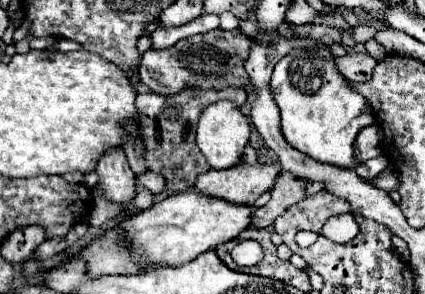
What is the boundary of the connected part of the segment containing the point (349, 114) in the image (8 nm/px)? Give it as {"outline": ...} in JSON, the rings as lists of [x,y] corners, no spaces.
{"outline":[[[290,50],[276,66],[270,80],[270,92],[280,108],[280,126],[286,142],[322,164],[352,168],[362,180],[374,178],[388,166],[388,158],[381,155],[363,164],[356,163],[354,138],[360,128],[376,122],[372,106],[364,96],[350,90],[346,78],[338,72],[334,62],[316,56],[308,50]]]}

